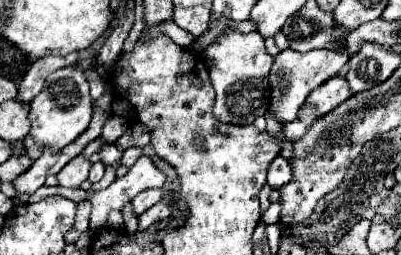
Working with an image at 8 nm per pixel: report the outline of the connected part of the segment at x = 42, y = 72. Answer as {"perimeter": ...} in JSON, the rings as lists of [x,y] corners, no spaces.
{"perimeter":[[[70,53],[70,55],[66,55],[66,57],[54,57],[54,55],[42,57],[40,61],[36,61],[36,63],[30,67],[30,71],[28,71],[28,73],[22,77],[22,81],[18,83],[18,95],[16,95],[16,99],[22,101],[22,103],[30,103],[30,99],[34,99],[34,95],[38,95],[38,93],[42,91],[44,81],[46,81],[46,77],[48,77],[52,71],[62,69],[62,67],[66,67],[66,65],[72,65],[76,59],[78,59],[76,53]]]}

